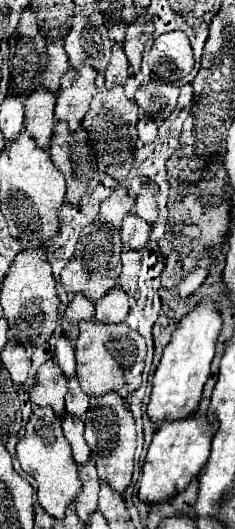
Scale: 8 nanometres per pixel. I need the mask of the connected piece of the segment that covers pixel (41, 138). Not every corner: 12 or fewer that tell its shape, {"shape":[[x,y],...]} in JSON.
{"shape":[[39,86],[25,104],[25,132],[49,152],[57,96]]}

